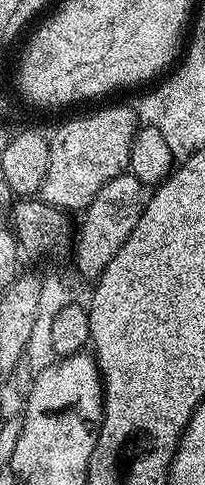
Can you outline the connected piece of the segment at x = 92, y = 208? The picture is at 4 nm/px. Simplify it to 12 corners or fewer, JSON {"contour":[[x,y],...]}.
{"contour":[[123,173],[85,208],[72,249],[97,280],[131,236],[144,185]]}

